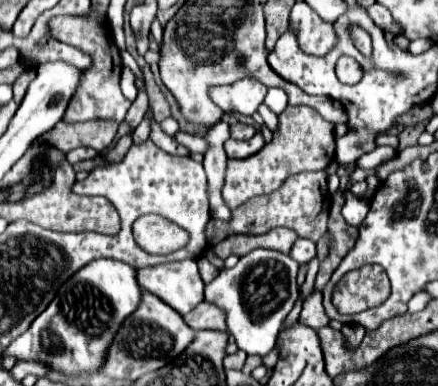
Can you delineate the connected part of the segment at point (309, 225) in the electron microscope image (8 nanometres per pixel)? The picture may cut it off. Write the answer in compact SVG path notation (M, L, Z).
M301 173L291 175L277 191L269 195L259 195L257 199L249 199L249 203L243 203L241 207L231 211L231 219L209 219L205 227L205 237L209 239L209 245L217 245L231 233L247 233L247 235L263 235L269 233L275 227L289 227L299 237L307 237L313 243L321 239L321 235L327 231L327 217L329 217L329 191L327 191L327 173Z

